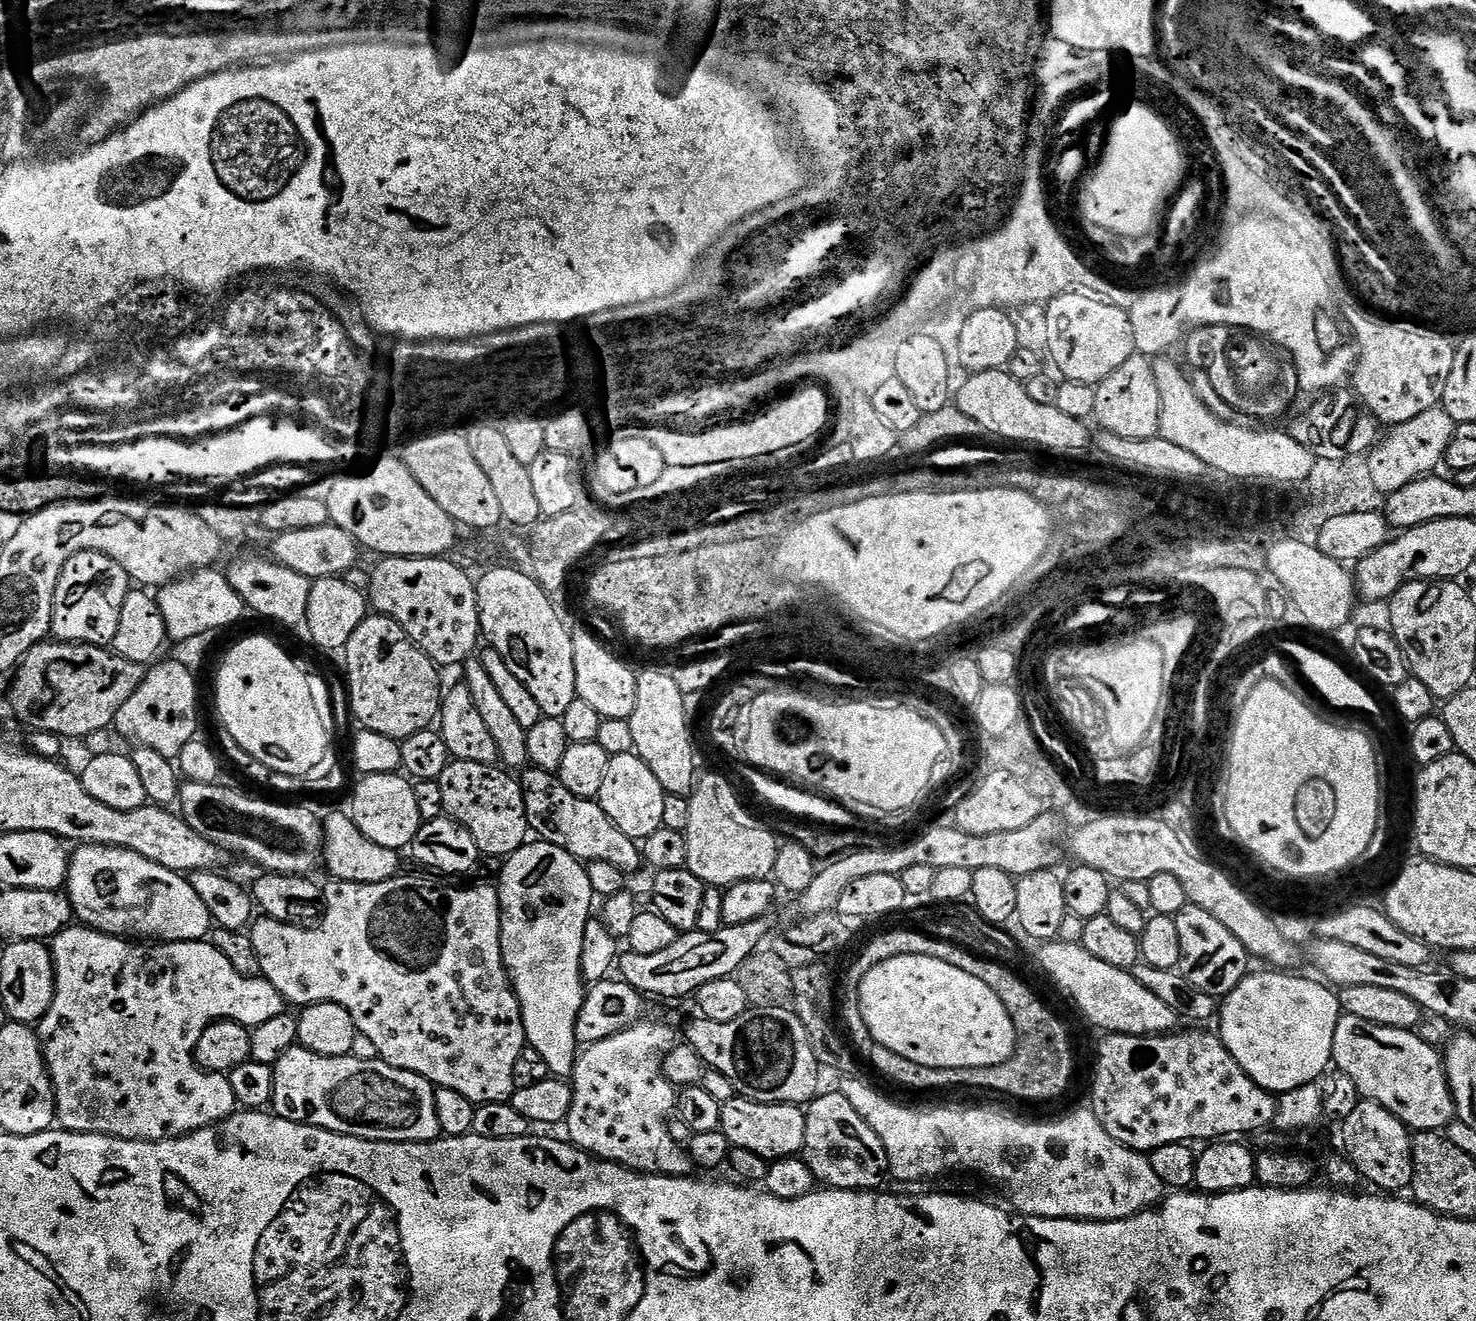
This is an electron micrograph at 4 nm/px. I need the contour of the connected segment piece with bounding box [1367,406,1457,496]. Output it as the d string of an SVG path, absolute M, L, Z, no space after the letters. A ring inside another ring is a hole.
M1440 406L1423 411L1410 422L1395 425L1389 431L1391 433L1387 437L1385 435L1367 455L1371 482L1374 483L1377 490L1389 496L1402 489L1403 486L1409 485L1410 482L1435 473L1443 463L1446 446L1450 444L1450 438L1453 437L1456 425L1456 421L1450 418L1448 412Z

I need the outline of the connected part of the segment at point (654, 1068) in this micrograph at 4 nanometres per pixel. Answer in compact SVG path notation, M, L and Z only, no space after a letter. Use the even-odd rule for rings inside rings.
M645 1018L640 1023L614 1034L597 1044L589 1044L576 1057L576 1069L572 1071L570 1083L572 1086L572 1109L566 1121L568 1128L567 1139L581 1152L587 1152L589 1156L594 1156L598 1160L609 1160L612 1164L621 1164L624 1168L633 1168L635 1172L645 1174L655 1174L658 1176L692 1176L694 1165L692 1157L681 1145L676 1144L674 1138L670 1136L668 1121L673 1119L674 1113L678 1108L678 1089L675 1084L670 1083L664 1077L664 1059L677 1048L678 1038L676 1032L668 1024L651 1024L651 1019Z

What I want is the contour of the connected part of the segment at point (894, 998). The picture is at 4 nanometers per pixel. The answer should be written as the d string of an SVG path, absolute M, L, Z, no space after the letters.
M899 956L883 960L863 973L860 984L858 1015L866 1022L868 1032L886 1050L894 1050L905 1062L927 1068L993 1068L1005 1064L1016 1053L1016 1031L1002 998L986 982L966 974L949 960L929 956Z

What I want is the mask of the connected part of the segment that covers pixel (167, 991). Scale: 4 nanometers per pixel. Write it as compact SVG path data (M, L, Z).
M69 926L60 932L51 941L52 961L56 964L56 978L58 987L56 989L56 997L50 1006L50 1010L40 1020L38 1025L38 1035L40 1037L40 1047L44 1050L44 1060L48 1063L48 1073L52 1075L52 1085L56 1091L56 1118L59 1127L66 1132L93 1132L94 1134L103 1134L104 1136L117 1136L123 1140L177 1140L179 1136L189 1136L191 1132L197 1132L203 1128L208 1128L211 1124L220 1124L223 1120L237 1111L236 1095L234 1094L234 1086L231 1079L227 1075L218 1072L205 1072L204 1069L197 1066L194 1062L196 1047L198 1046L198 1038L202 1038L202 1030L206 1030L206 1026L210 1026L216 1020L233 1020L245 1026L255 1026L262 1022L270 1022L270 1018L278 1018L285 1015L286 1001L282 993L273 986L269 980L265 980L260 976L243 976L238 974L238 970L234 970L234 966L230 966L230 958L226 958L226 954L222 954L214 945L204 940L177 940L175 942L129 942L127 939L119 936L108 936L105 932L100 932L96 928L87 926Z

